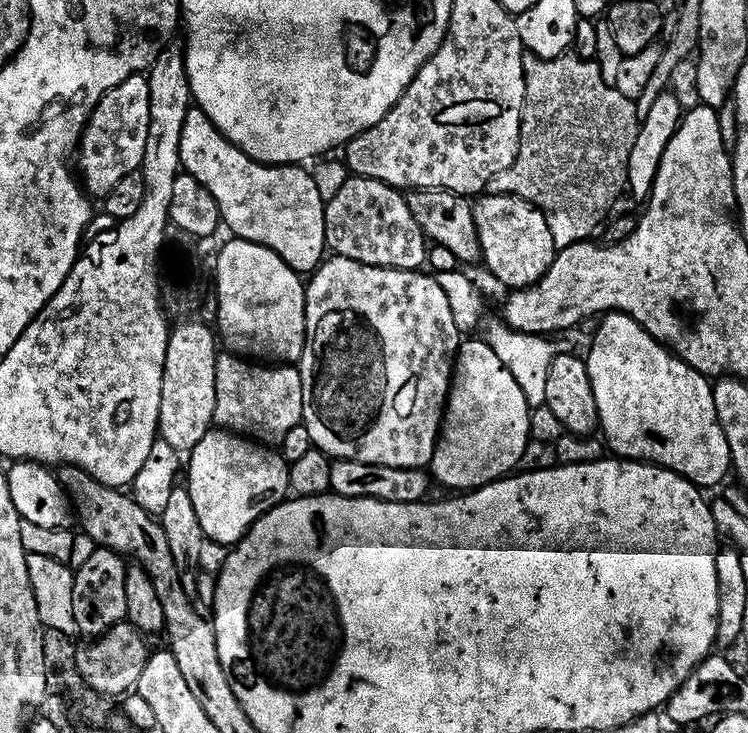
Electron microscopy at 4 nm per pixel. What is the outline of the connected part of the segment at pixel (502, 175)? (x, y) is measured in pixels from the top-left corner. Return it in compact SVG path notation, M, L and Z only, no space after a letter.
M531 54L524 57L524 81L526 82L526 98L524 99L524 113L520 123L520 149L518 158L510 170L502 170L490 179L486 189L489 196L521 196L526 202L530 202L546 218L546 226L550 226L550 234L554 234L554 242L557 249L569 248L575 244L583 244L591 241L592 236L613 215L612 207L620 200L620 195L625 195L628 186L628 167L630 166L630 150L634 150L634 142L638 142L638 130L640 120L636 101L626 98L613 85L602 78L602 70L595 60L584 60L575 54L565 54L556 60L539 60Z

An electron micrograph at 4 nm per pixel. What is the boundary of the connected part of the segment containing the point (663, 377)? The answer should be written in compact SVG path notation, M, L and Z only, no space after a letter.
M613 312L605 315L598 334L591 337L590 344L592 344L592 349L589 350L588 356L586 355L586 363L590 374L590 382L594 386L594 402L598 402L598 414L600 415L599 431L601 433L604 432L609 446L616 451L613 453L625 460L639 460L645 464L656 464L659 468L669 468L670 471L676 472L679 476L686 477L690 483L701 490L709 490L708 488L716 487L719 489L725 483L723 480L730 476L732 472L732 459L730 458L730 442L726 442L726 434L722 434L722 426L718 422L718 410L714 410L713 381L698 370L691 368L686 361L673 354L664 345L659 344L633 316L625 316L622 312Z

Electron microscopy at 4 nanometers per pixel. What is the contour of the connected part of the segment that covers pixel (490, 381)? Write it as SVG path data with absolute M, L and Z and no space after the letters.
M465 339L456 353L448 407L444 409L440 441L430 465L433 481L439 487L441 484L444 488L453 488L453 493L467 494L513 475L532 439L531 417L526 394L514 382L514 374L502 366L502 358L494 354L484 339Z

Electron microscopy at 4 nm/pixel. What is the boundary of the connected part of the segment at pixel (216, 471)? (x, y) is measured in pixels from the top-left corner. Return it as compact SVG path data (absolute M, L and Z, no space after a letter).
M213 430L194 446L186 460L186 487L194 502L198 522L202 522L205 537L214 543L235 546L244 539L244 535L263 518L267 512L274 510L289 499L290 465L275 447L261 444L249 437L227 430Z

